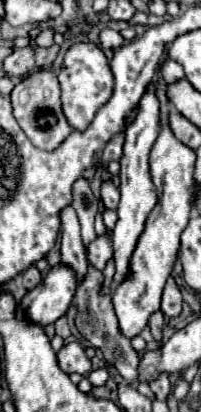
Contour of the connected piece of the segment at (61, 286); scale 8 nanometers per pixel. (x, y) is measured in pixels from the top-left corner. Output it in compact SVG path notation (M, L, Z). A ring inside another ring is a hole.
M57 265L45 275L43 283L27 291L21 301L21 307L29 321L45 327L67 313L75 289L77 279L73 269L67 265Z

